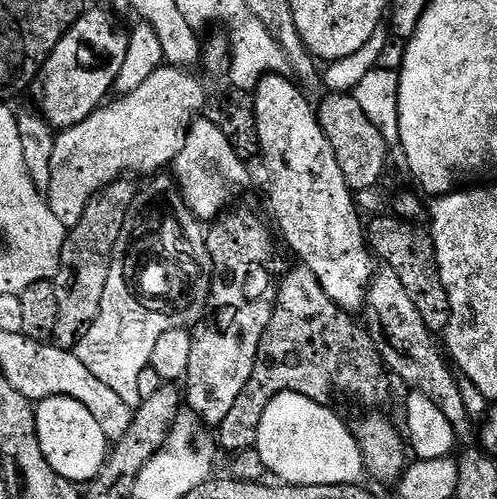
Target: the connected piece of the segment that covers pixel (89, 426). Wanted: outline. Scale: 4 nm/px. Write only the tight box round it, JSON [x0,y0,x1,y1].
[35,398,110,483]

